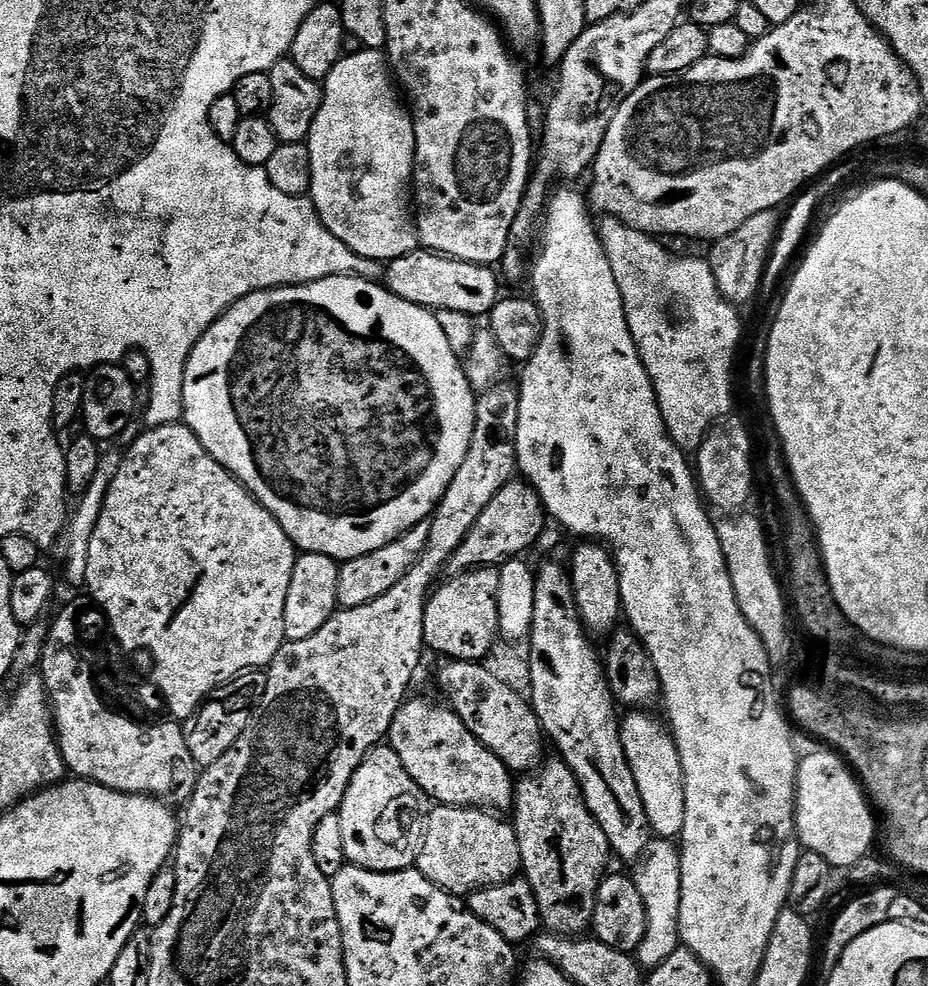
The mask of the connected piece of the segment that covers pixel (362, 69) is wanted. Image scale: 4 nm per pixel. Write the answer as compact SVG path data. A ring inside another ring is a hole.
M380 50L356 51L360 52L349 51L341 56L322 82L322 106L306 141L312 167L310 199L320 221L334 238L350 246L350 250L362 258L387 262L418 248L414 204L410 199L416 139L409 109L390 75L385 53Z

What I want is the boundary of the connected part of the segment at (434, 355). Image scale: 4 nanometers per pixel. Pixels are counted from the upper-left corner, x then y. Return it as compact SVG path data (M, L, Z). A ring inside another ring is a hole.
M327 276L312 284L293 284L250 294L227 308L204 331L188 355L184 371L183 423L199 438L207 452L272 513L301 553L326 554L337 562L382 550L382 546L394 542L415 524L425 523L446 494L458 466L462 466L474 434L477 397L470 394L461 357L444 339L444 331L436 323L435 315L430 314L429 309L397 300L390 291L381 288L380 292L379 287L377 281L363 280L361 276Z

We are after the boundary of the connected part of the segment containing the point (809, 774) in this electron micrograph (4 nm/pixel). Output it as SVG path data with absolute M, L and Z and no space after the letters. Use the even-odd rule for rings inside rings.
M823 751L812 752L805 760L803 757L796 769L796 839L807 851L822 854L822 858L826 858L833 869L843 870L854 866L873 851L872 839L876 836L878 820L870 807L865 789L858 783L851 767L835 751Z

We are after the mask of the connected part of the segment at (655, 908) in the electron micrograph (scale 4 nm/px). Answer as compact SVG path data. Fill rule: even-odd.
M649 851L635 865L634 879L638 888L638 894L642 896L642 902L646 912L646 934L642 938L640 947L636 949L634 956L641 969L651 970L657 968L670 954L674 954L680 943L680 854L679 851L655 852Z

